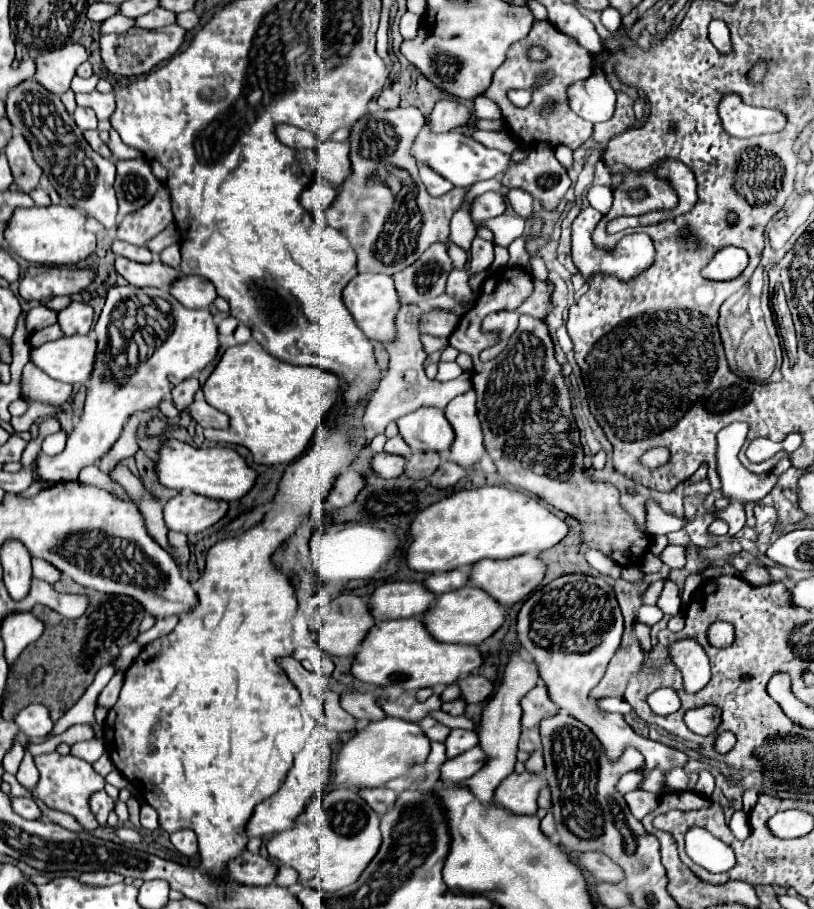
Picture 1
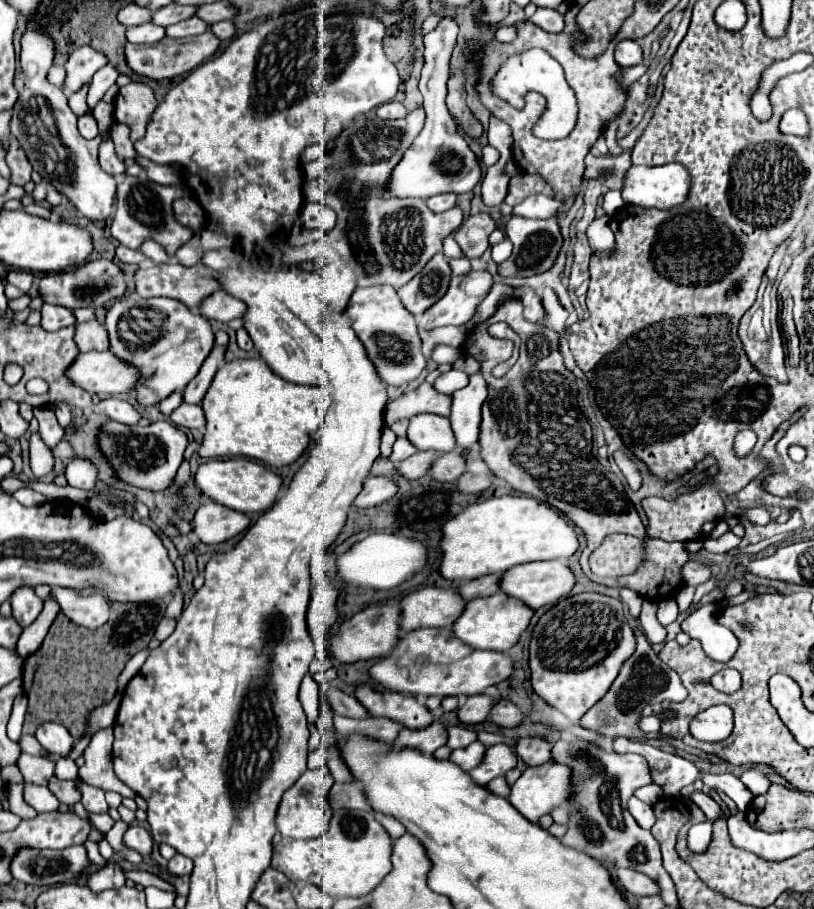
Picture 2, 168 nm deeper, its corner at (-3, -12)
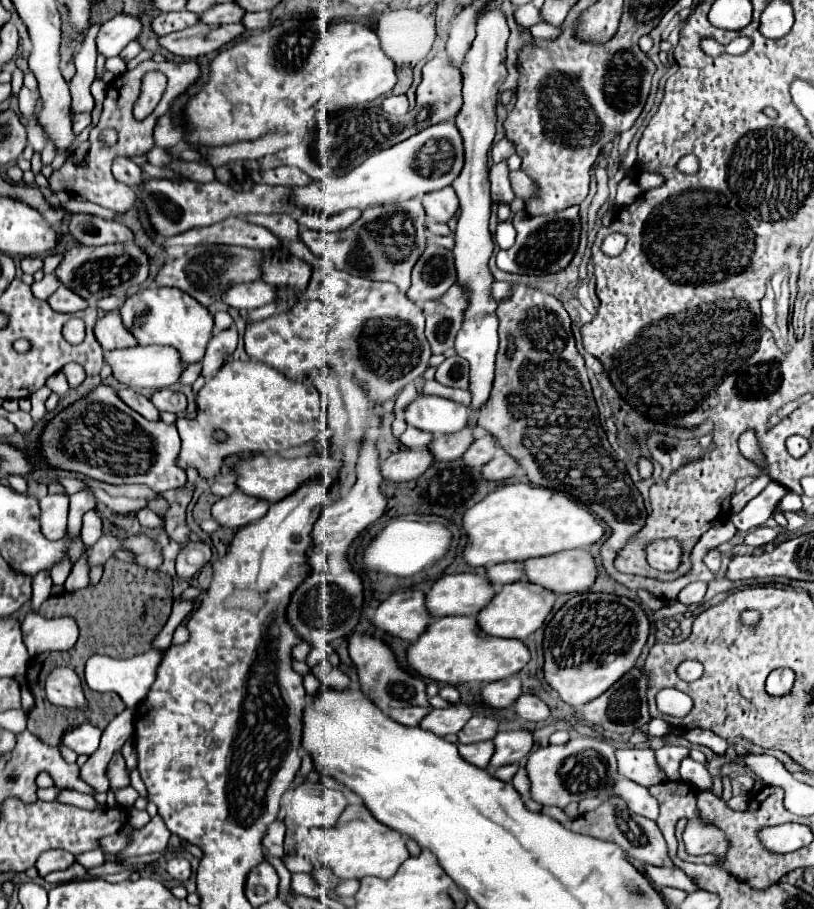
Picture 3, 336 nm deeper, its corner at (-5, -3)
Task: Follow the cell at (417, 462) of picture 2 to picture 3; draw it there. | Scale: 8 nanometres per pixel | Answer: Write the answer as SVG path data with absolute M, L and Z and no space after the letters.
M467 425L465 429L451 433L451 435L437 435L431 443L429 443L429 451L437 457L437 461L453 461L459 459L465 449L469 449L469 445L475 441L475 429L471 425Z

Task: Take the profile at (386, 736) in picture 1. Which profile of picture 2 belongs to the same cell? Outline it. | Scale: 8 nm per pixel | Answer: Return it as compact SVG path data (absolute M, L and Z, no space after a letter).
M433 722L431 726L423 730L407 730L403 728L399 732L399 738L395 738L395 748L413 748L421 754L431 756L437 748L441 748L447 742L447 732L441 722Z

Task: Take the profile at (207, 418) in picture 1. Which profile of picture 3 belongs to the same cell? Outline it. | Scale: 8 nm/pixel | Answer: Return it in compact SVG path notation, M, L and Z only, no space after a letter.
M161 389L155 391L151 397L151 403L159 411L171 411L171 413L183 413L187 407L187 399L181 391L171 391L171 389Z

